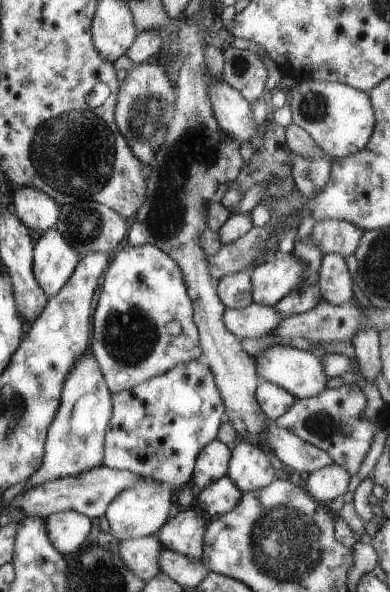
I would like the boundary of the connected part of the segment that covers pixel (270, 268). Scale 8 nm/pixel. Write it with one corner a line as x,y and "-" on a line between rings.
292,252
277,254
256,265
251,271
254,303
274,306
294,287
303,286
305,263

